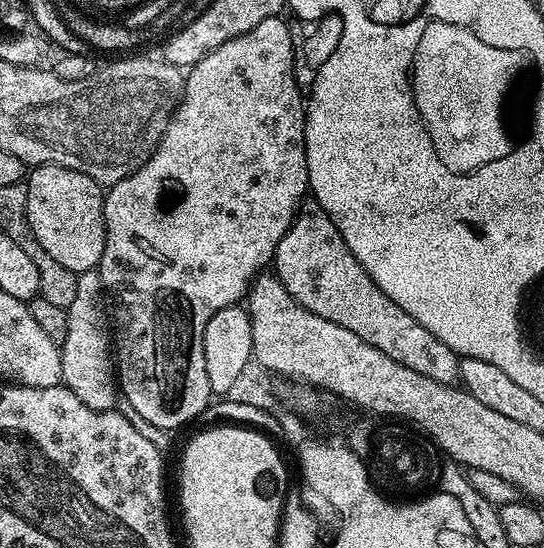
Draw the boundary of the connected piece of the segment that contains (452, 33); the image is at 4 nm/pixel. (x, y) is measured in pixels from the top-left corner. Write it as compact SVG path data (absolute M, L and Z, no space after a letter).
M433 24L433 28L425 32L425 40L421 40L421 52L417 52L411 69L413 101L427 131L453 132L453 152L449 152L445 136L429 136L439 154L439 162L443 162L447 170L474 172L479 166L487 166L487 162L495 162L510 152L511 143L505 133L505 116L501 111L505 108L505 95L513 79L521 72L521 60L523 54L519 50L503 50L499 46L481 44L481 40L473 40L469 32L461 32L461 28L445 28L445 24Z

